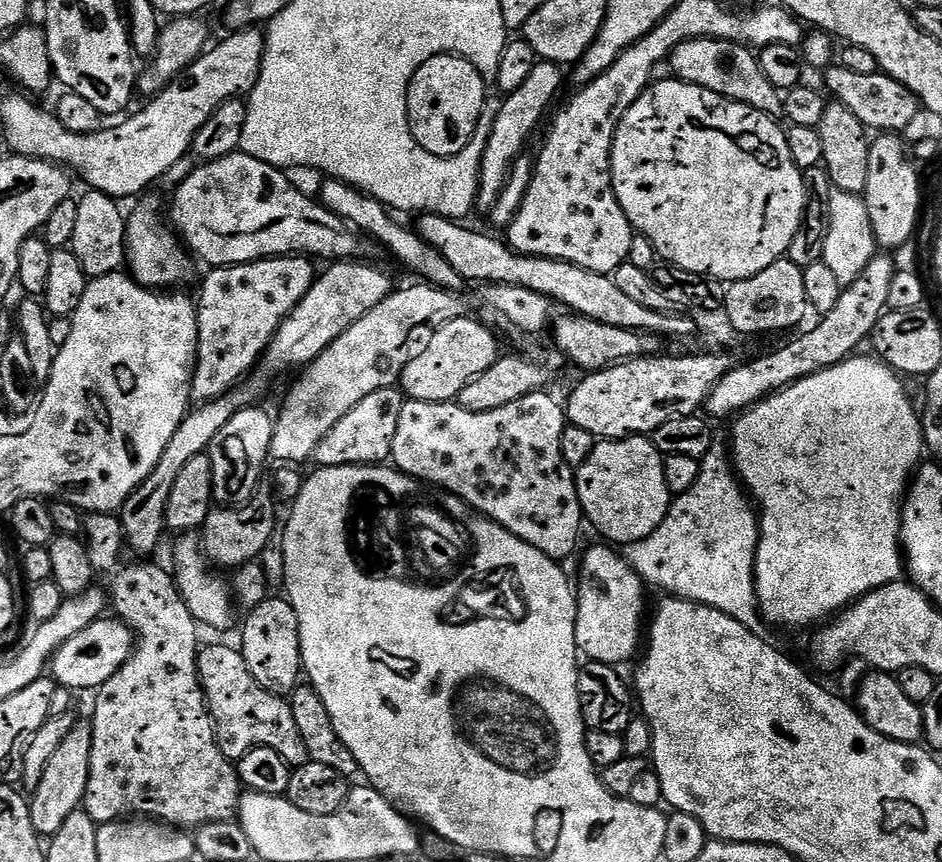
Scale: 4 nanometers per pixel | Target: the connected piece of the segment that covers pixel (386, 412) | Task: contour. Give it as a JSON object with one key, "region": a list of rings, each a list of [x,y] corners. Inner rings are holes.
{"region":[[[393,386],[374,390],[374,394],[366,394],[350,414],[343,416],[318,442],[315,463],[321,468],[351,468],[353,466],[380,466],[392,455],[394,430],[398,430],[398,422],[405,419],[404,404],[406,397],[399,387]]]}

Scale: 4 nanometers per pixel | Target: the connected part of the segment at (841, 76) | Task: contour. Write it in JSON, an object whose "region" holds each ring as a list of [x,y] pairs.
{"region":[[[832,66],[823,76],[823,87],[827,95],[835,103],[846,106],[846,110],[850,110],[850,114],[854,114],[854,118],[858,118],[858,122],[862,122],[869,130],[877,128],[875,131],[880,134],[900,134],[903,133],[903,128],[908,128],[915,122],[916,115],[921,115],[922,105],[914,93],[906,90],[902,82],[885,76],[881,71],[874,74],[854,74],[854,70]]]}

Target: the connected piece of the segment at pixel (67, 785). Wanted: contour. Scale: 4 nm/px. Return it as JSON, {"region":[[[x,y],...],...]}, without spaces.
{"region":[[[80,722],[74,731],[66,734],[54,758],[50,758],[46,774],[42,774],[42,782],[38,782],[30,796],[30,818],[34,822],[34,830],[39,832],[41,837],[50,838],[58,830],[62,830],[62,822],[66,822],[66,818],[70,818],[70,814],[74,814],[83,805],[90,778],[91,749],[91,723]]]}

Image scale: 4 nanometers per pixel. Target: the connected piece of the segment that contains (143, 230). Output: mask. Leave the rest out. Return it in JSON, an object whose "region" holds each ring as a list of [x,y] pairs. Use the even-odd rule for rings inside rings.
{"region":[[[141,199],[136,209],[126,216],[124,254],[126,268],[133,280],[143,288],[153,290],[176,290],[192,276],[193,257],[184,247],[179,235],[170,227],[169,221],[160,213],[156,200]]]}

